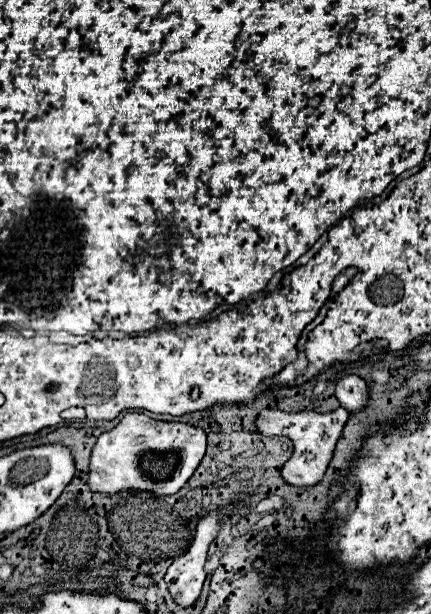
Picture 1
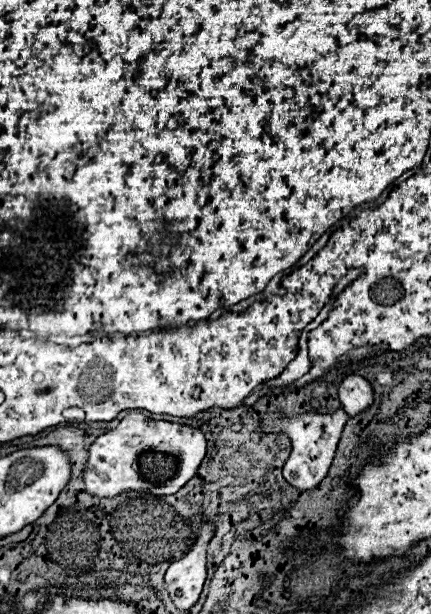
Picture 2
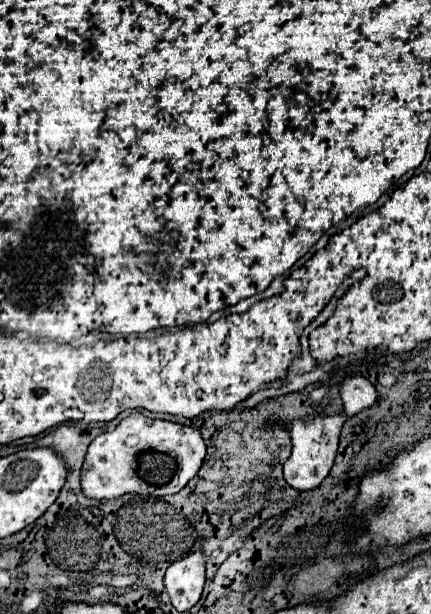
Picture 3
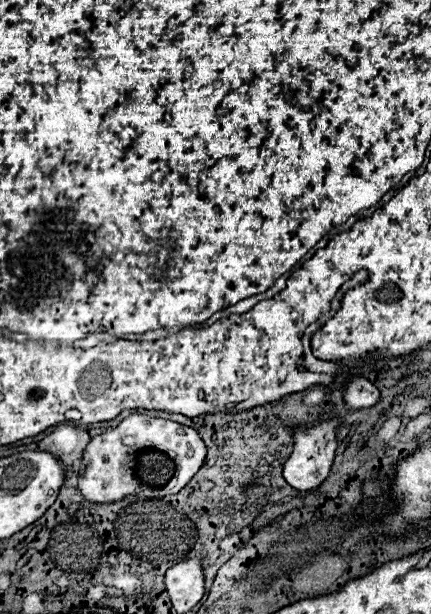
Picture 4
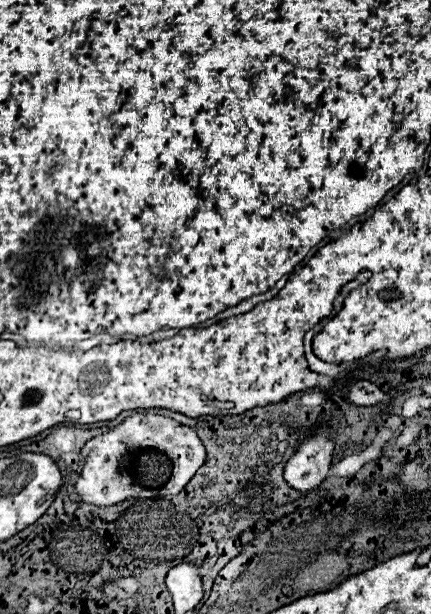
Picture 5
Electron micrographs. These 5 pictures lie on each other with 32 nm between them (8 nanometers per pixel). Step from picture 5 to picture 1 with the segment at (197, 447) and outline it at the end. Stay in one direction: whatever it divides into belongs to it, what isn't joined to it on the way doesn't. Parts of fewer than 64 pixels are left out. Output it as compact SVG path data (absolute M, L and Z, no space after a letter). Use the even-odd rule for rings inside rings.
M126 414L120 424L102 436L90 454L88 488L98 494L120 490L148 490L152 494L176 494L196 472L206 454L206 434L190 424L152 420L144 414Z

